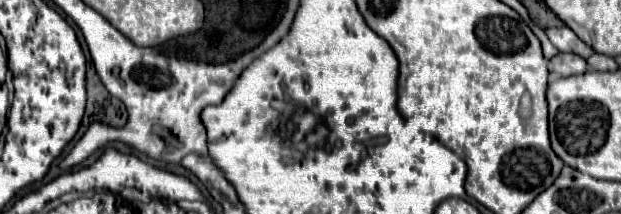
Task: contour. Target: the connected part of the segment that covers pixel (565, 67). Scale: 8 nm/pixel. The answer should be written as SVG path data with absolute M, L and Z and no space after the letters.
M555 54L549 60L549 72L559 76L573 76L583 74L587 70L587 62L575 54Z

